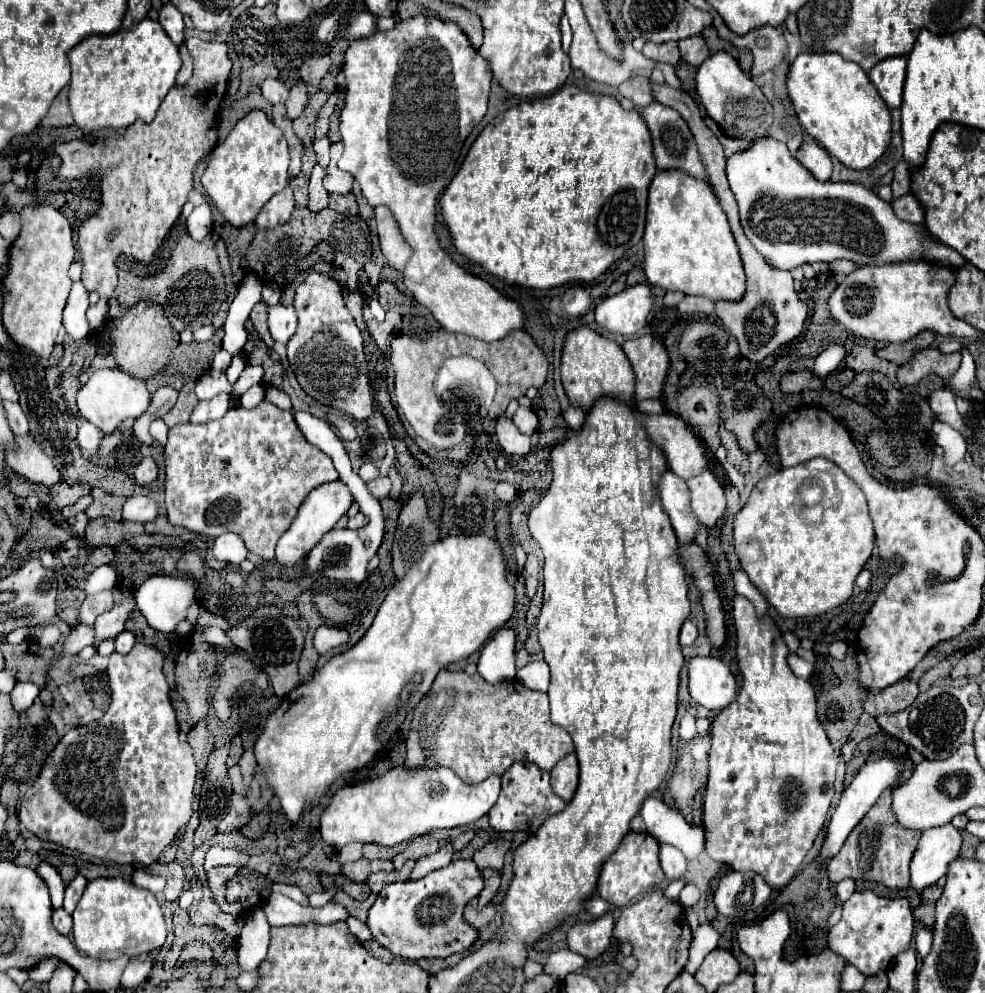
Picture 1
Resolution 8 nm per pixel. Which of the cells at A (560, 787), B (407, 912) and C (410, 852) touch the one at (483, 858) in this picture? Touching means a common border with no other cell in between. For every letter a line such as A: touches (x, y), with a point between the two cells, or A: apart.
A: apart
B: touches (476, 865)
C: apart

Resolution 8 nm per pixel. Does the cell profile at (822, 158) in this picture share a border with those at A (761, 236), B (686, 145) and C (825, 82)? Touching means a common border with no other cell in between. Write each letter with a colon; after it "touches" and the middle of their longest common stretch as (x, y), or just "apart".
A: touches (809, 170)
B: apart
C: touches (822, 147)

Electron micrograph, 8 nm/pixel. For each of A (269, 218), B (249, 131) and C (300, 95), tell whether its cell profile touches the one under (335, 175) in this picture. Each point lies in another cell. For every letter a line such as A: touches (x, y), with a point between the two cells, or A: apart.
A: apart
B: apart
C: apart

